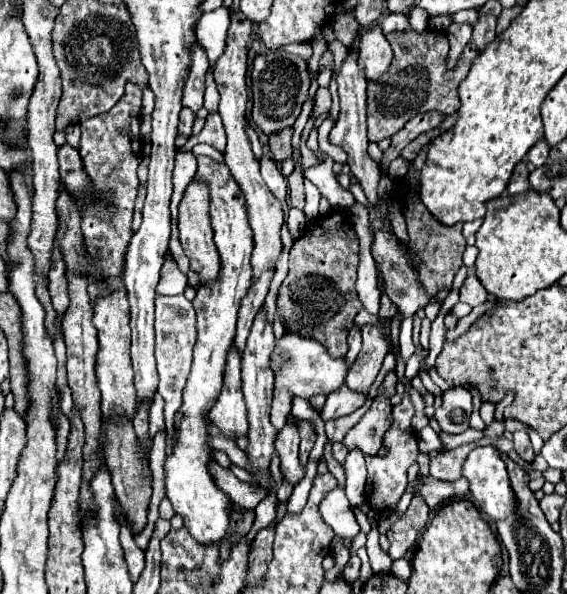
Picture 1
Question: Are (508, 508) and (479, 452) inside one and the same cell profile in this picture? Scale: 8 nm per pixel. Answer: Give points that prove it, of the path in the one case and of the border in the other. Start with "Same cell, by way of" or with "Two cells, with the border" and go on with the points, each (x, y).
Same cell, by way of (499, 491), (485, 464)

